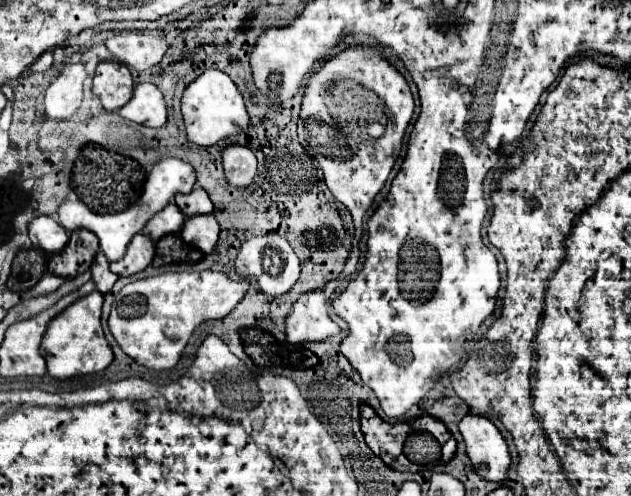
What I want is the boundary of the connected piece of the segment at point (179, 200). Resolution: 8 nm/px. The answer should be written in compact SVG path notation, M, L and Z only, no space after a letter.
M194 188L190 194L184 194L184 196L176 194L174 200L186 218L196 216L196 214L212 214L214 210L208 194L202 188Z

